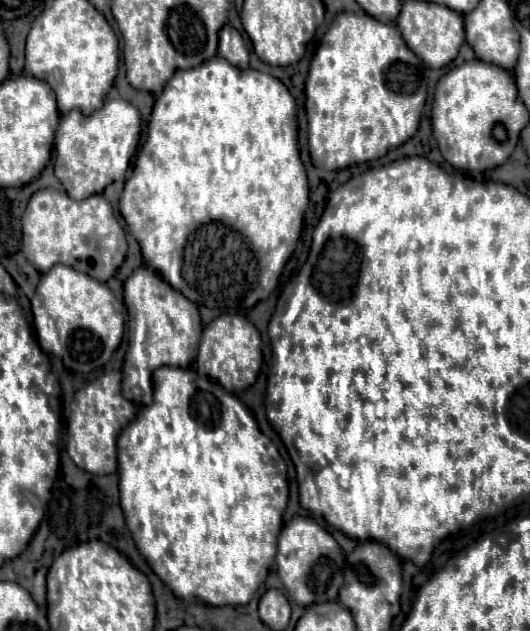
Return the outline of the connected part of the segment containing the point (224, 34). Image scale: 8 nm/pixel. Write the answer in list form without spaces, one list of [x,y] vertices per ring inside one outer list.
[[[229,23],[221,29],[219,35],[219,55],[233,63],[235,67],[245,69],[249,65],[249,49],[245,47],[241,33]]]

